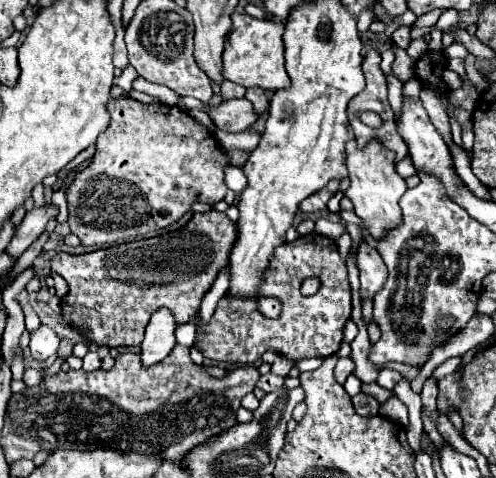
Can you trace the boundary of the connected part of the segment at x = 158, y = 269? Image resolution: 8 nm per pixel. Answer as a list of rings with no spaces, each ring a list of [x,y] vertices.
[[[209,211],[195,213],[183,229],[169,231],[151,239],[131,241],[85,255],[71,255],[61,251],[51,259],[51,269],[57,271],[69,285],[69,293],[61,299],[61,315],[69,327],[73,327],[95,345],[115,349],[135,347],[143,341],[149,317],[161,307],[169,307],[177,325],[197,319],[203,295],[211,289],[217,273],[225,267],[225,257],[229,257],[229,245],[233,245],[233,221],[229,221],[225,213]]]

